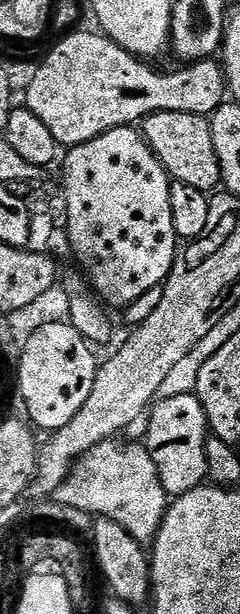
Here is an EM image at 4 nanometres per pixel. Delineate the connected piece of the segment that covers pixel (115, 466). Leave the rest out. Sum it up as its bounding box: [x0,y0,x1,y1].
[52,439,170,544]

